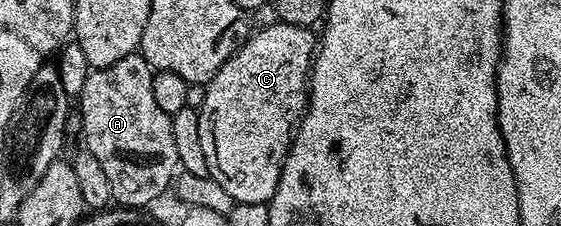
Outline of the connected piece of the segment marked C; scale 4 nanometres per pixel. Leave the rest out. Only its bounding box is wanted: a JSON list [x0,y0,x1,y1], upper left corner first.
[197,23,320,205]

